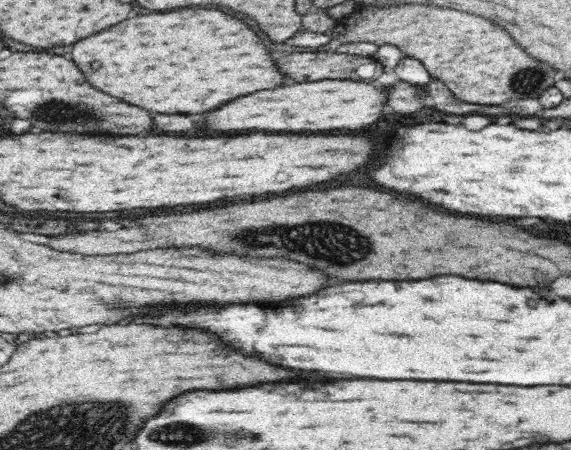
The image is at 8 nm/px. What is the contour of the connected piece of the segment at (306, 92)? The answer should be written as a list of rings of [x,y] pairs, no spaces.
[[[312,81],[288,87],[276,87],[244,95],[222,107],[212,109],[202,119],[202,133],[246,133],[246,131],[272,131],[272,133],[304,133],[304,131],[330,131],[330,129],[360,129],[372,125],[386,103],[382,87],[360,81]]]

